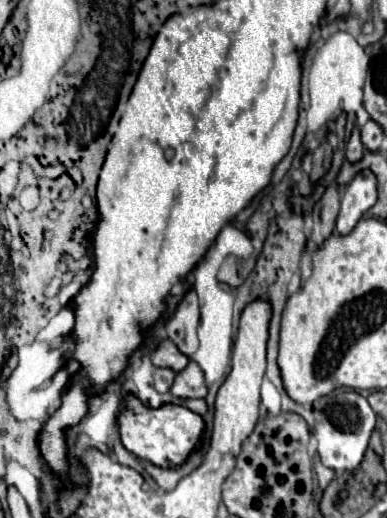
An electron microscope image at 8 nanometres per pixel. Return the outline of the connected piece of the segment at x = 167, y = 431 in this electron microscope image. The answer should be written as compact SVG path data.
M127 394L123 398L123 408L117 416L119 436L123 446L155 466L169 468L179 466L187 460L187 456L197 448L201 432L203 432L203 418L181 404L163 404L159 408L145 406L135 394Z

